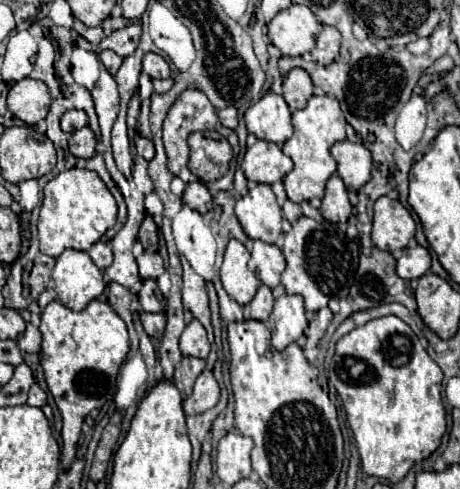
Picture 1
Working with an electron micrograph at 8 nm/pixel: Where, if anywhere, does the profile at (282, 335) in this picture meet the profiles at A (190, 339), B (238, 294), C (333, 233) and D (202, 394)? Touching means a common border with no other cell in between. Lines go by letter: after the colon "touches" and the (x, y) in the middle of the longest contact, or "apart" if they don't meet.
A: apart
B: apart
C: touches (301, 296)
D: apart

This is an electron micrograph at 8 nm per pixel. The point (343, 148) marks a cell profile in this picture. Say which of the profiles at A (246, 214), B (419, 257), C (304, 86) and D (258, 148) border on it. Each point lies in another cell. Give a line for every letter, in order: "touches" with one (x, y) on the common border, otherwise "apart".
A: apart
B: apart
C: apart
D: apart

